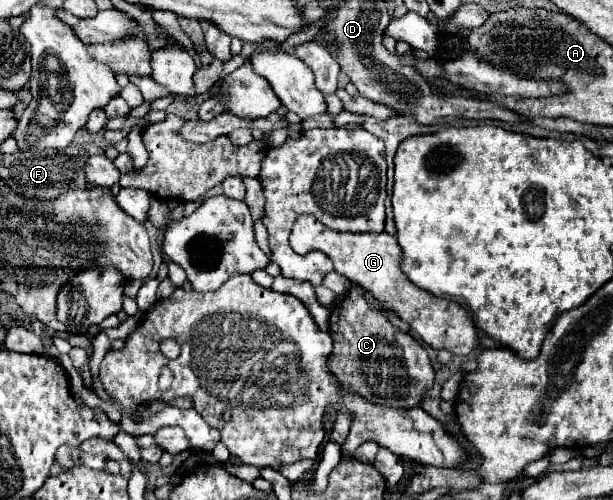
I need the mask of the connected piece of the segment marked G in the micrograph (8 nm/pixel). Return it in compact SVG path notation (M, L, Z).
M299 216L299 220L293 226L293 232L291 232L291 248L297 254L307 254L311 250L325 252L333 260L335 270L339 274L343 274L349 280L371 290L383 306L393 308L421 336L421 340L427 346L431 346L433 350L449 350L455 356L469 356L469 354L477 352L479 330L475 330L473 320L469 318L467 310L461 304L455 304L453 300L431 296L431 292L427 292L427 290L411 284L411 280L407 280L407 274L401 270L403 248L399 248L399 242L395 240L395 236L391 236L387 232L383 232L383 234L333 232L333 230L325 228L313 216Z

